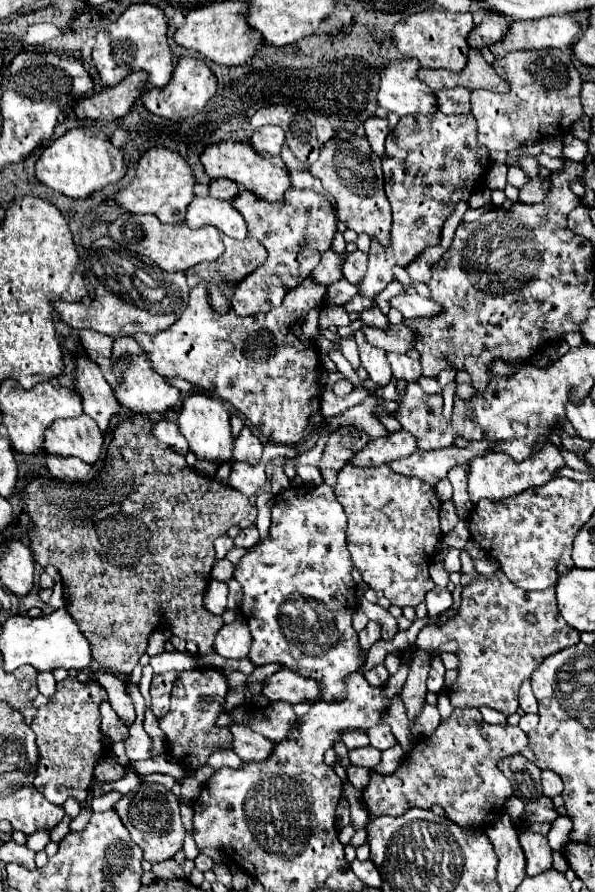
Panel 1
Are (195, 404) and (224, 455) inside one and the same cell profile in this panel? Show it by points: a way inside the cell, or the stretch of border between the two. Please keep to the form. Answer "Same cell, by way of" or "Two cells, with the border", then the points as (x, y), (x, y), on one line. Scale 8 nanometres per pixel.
Same cell, by way of (206, 412), (224, 446)

